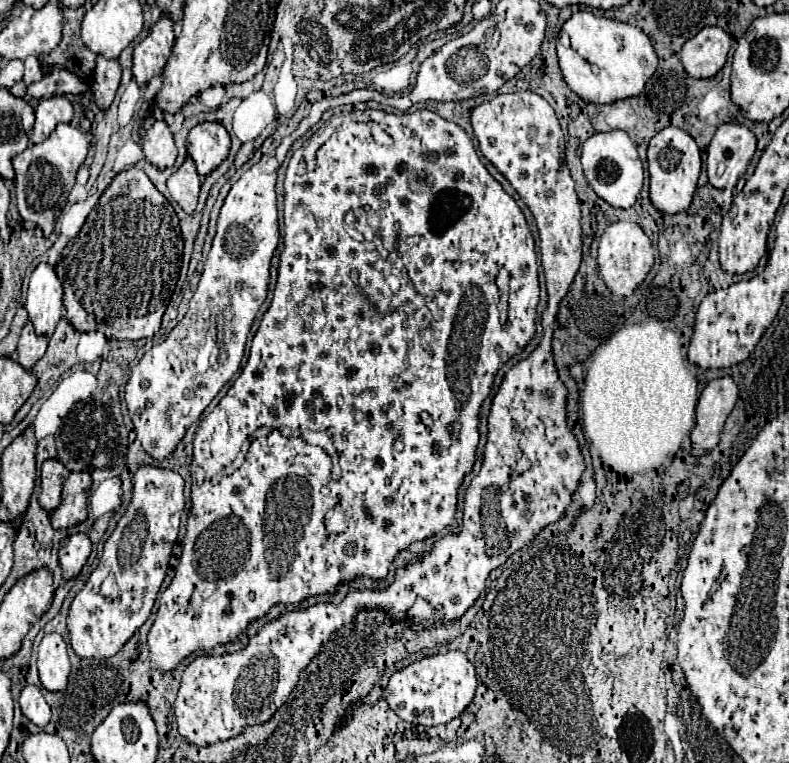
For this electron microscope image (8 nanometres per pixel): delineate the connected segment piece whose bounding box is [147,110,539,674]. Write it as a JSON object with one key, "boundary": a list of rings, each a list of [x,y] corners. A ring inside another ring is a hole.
{"boundary":[[[365,110],[357,114],[357,118],[353,112],[331,134],[331,138],[317,150],[315,160],[317,160],[315,168],[307,170],[303,162],[303,148],[297,148],[289,160],[285,182],[283,182],[285,238],[283,238],[283,252],[279,256],[279,278],[277,278],[277,286],[273,292],[273,302],[269,310],[263,314],[263,320],[253,338],[245,368],[241,370],[239,378],[233,382],[229,392],[213,408],[213,412],[203,418],[195,434],[195,440],[193,440],[191,468],[193,468],[193,474],[197,472],[197,466],[203,468],[203,478],[195,480],[191,486],[191,512],[187,514],[187,534],[183,540],[181,562],[175,570],[175,578],[171,580],[169,588],[161,594],[159,610],[157,610],[155,622],[147,636],[151,668],[163,674],[171,674],[187,656],[191,656],[197,650],[213,650],[219,644],[229,644],[237,640],[237,636],[245,632],[253,620],[263,618],[269,612],[269,608],[275,604],[297,606],[309,596],[319,596],[325,592],[331,594],[339,588],[339,584],[351,582],[355,578],[385,580],[389,566],[393,564],[395,556],[401,550],[405,550],[409,544],[417,540],[423,542],[435,536],[437,532],[441,532],[443,528],[451,526],[455,520],[455,512],[457,512],[457,490],[463,484],[465,474],[471,472],[475,464],[475,452],[479,444],[477,426],[479,426],[481,404],[491,392],[497,370],[509,358],[521,354],[525,346],[529,344],[529,340],[535,336],[535,316],[537,316],[537,304],[539,304],[535,240],[531,236],[531,230],[527,228],[521,208],[511,196],[507,196],[501,184],[481,164],[477,150],[473,146],[473,140],[467,136],[463,128],[459,128],[455,122],[441,118],[439,114],[431,110],[415,110],[415,112]],[[381,202],[389,206],[383,210],[387,212],[387,230],[399,230],[399,258],[401,254],[405,254],[403,248],[409,248],[409,254],[411,254],[411,248],[413,250],[419,248],[417,250],[419,262],[425,262],[425,272],[433,272],[433,286],[439,286],[441,320],[439,324],[435,324],[435,328],[423,331],[422,334],[421,326],[415,322],[415,314],[407,306],[405,298],[399,292],[393,294],[385,282],[385,272],[387,268],[393,266],[393,258],[389,256],[387,260],[383,260],[379,256],[379,250],[369,252],[357,236],[355,238],[351,236],[349,232],[351,228],[345,224],[345,216],[361,214],[363,204],[365,206],[369,204],[371,210],[381,210]],[[315,414],[319,414],[319,418],[331,418],[331,426],[335,426],[335,438],[332,439],[323,433],[323,430],[315,432],[315,430],[305,428],[301,430],[301,434],[295,432],[295,422],[311,422]],[[423,414],[429,414],[431,426],[423,424],[423,418],[421,418]],[[193,596],[195,596],[197,608],[191,606]]]}

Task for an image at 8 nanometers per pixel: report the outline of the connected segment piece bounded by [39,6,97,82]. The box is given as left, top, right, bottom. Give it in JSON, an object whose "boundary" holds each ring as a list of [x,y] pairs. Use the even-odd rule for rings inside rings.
{"boundary":[[[63,8],[63,40],[61,44],[47,56],[39,58],[43,64],[55,64],[51,66],[53,70],[67,68],[69,72],[75,72],[81,80],[89,82],[93,68],[95,68],[95,54],[83,44],[81,40],[81,20],[85,14],[85,8]]]}

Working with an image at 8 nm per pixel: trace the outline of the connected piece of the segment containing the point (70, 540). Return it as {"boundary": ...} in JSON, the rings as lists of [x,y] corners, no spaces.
{"boundary":[[[71,534],[61,542],[59,564],[63,568],[63,576],[77,576],[91,554],[91,540],[87,534]]]}

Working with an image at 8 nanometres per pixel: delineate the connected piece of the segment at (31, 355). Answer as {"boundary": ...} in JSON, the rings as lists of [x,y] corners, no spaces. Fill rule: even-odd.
{"boundary":[[[27,322],[27,324],[23,326],[23,330],[21,330],[21,338],[19,338],[19,346],[17,346],[17,354],[19,354],[17,362],[19,362],[23,368],[31,370],[31,366],[45,354],[47,342],[49,342],[49,338],[35,334],[33,324]]]}

